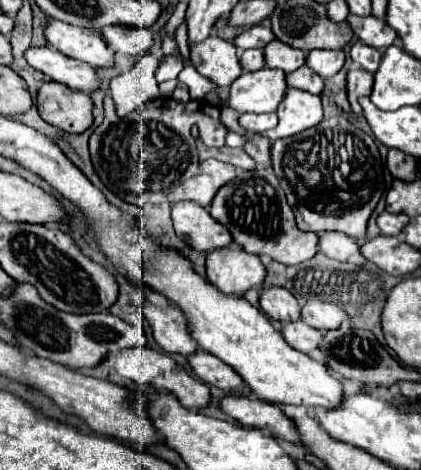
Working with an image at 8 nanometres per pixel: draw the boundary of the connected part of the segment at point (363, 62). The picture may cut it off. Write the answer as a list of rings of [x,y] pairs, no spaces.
[[[355,42],[351,46],[351,58],[353,58],[353,62],[357,62],[363,70],[367,70],[371,74],[377,72],[377,66],[381,62],[381,56],[383,54],[377,48],[371,48],[371,46],[363,44],[363,42]]]

